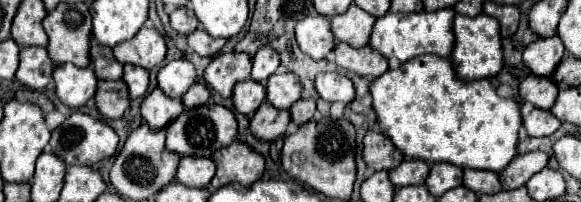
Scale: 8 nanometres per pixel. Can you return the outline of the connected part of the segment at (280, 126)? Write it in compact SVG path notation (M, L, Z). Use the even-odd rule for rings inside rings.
M262 104L250 120L250 132L258 140L274 142L278 136L286 132L288 124L290 124L288 110L278 110L272 104Z

